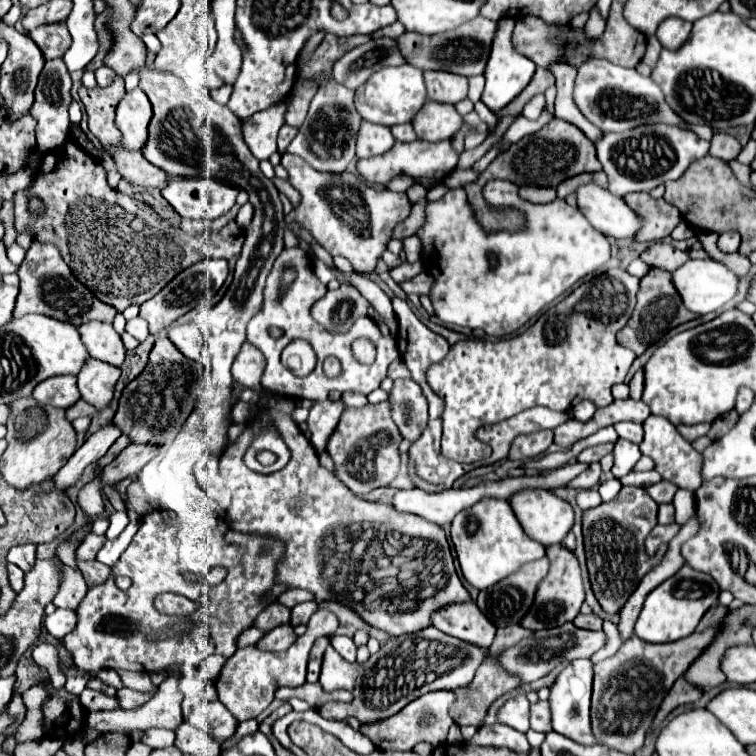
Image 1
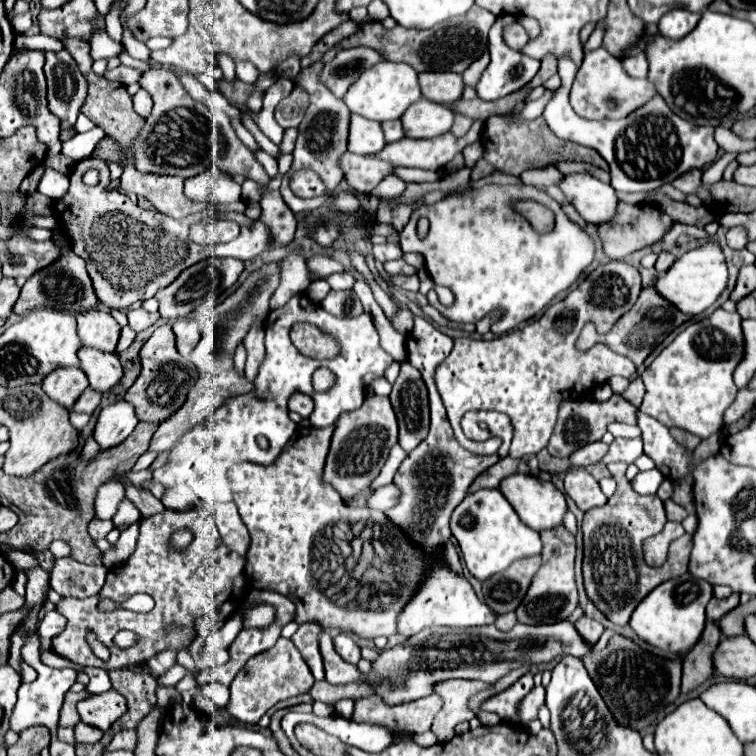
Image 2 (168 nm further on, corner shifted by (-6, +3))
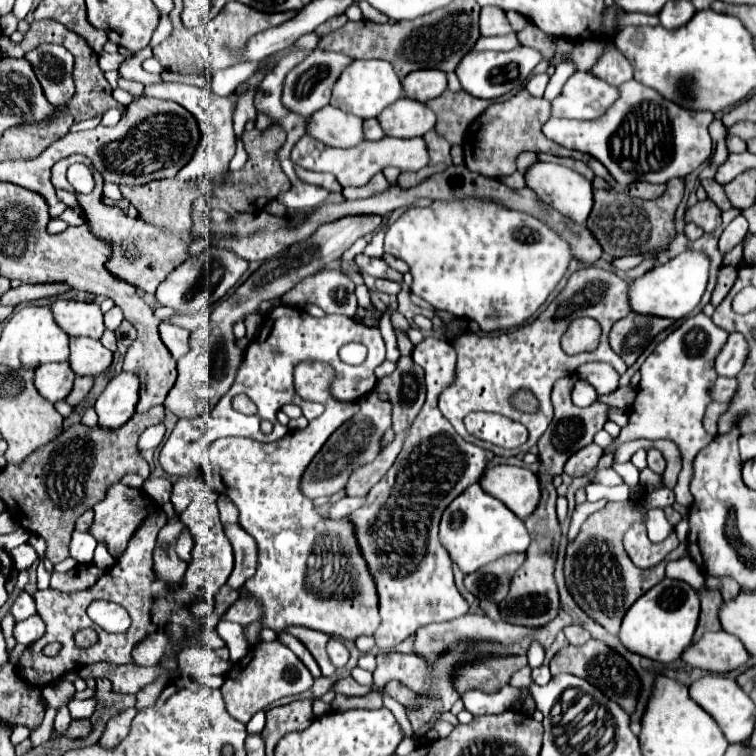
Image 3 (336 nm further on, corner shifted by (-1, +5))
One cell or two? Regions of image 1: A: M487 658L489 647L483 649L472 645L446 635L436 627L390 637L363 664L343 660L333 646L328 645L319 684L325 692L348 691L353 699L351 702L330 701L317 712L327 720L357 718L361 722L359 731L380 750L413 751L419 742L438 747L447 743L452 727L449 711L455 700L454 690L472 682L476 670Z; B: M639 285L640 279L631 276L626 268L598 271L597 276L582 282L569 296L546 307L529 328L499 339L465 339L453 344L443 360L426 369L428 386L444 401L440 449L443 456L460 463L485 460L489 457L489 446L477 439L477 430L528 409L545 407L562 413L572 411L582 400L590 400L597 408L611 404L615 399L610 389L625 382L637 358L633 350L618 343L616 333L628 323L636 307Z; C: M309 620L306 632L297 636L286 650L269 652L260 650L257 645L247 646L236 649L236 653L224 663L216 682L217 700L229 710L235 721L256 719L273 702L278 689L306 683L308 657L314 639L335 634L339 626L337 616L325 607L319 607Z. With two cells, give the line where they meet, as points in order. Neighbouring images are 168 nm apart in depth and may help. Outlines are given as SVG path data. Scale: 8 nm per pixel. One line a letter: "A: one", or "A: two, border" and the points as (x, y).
A: two, border (453, 691), (446, 689), (430, 691), (413, 699), (392, 716), (361, 724)
B: one
C: one

